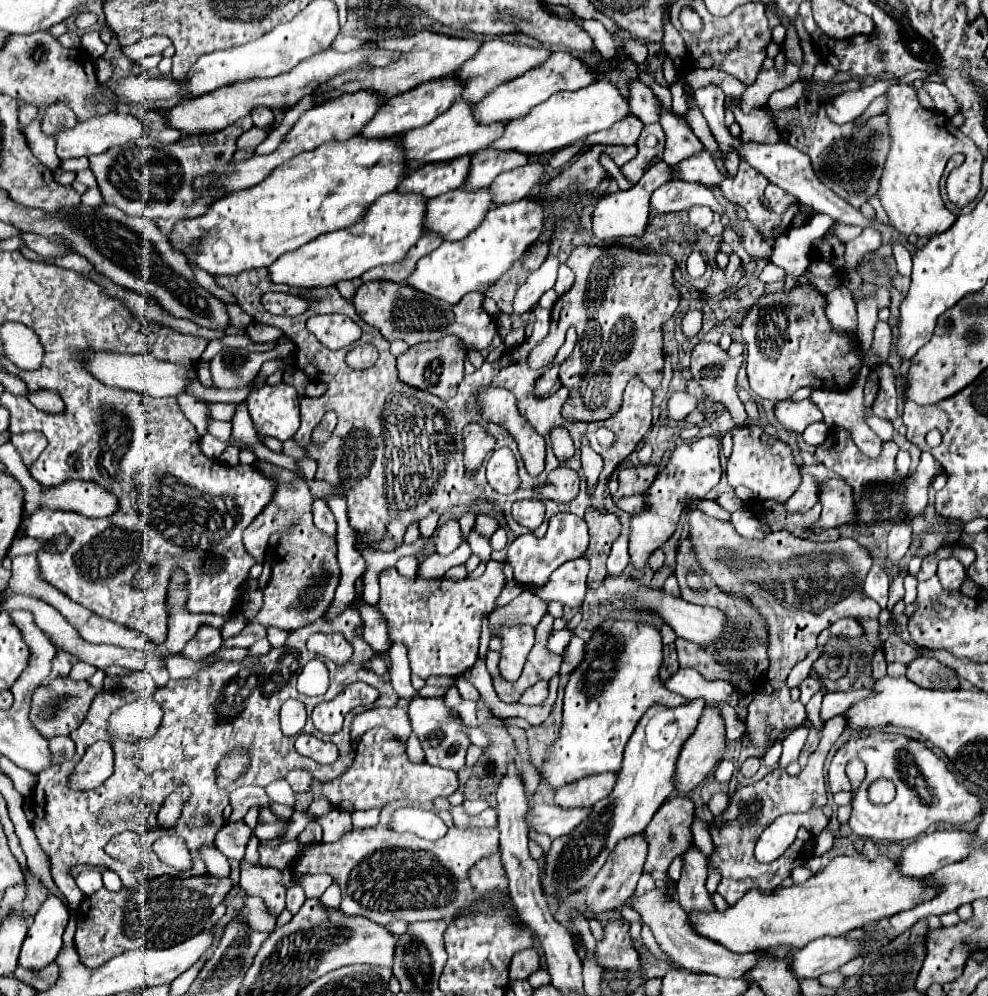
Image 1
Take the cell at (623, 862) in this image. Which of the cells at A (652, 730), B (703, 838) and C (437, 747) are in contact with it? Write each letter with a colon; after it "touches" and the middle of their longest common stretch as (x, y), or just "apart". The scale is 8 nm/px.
A: touches (610, 853)
B: apart
C: apart

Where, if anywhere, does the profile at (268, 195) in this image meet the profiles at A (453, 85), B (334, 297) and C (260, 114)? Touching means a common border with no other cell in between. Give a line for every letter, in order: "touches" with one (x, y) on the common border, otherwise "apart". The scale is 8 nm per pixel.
A: touches (377, 138)
B: touches (241, 272)
C: apart

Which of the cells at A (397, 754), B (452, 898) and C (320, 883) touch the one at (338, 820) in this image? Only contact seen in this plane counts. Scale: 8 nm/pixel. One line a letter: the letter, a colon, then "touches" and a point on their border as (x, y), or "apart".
A: touches (341, 809)
B: touches (339, 838)
C: apart

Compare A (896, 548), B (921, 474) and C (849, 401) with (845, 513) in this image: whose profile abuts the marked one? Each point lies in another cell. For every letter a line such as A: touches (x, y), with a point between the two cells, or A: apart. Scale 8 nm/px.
A: apart
B: touches (853, 498)
C: apart

